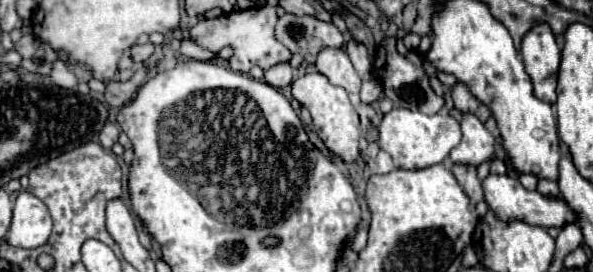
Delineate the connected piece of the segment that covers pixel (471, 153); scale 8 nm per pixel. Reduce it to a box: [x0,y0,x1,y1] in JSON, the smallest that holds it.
[449,113,495,165]

